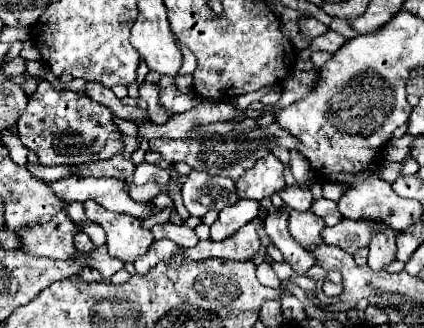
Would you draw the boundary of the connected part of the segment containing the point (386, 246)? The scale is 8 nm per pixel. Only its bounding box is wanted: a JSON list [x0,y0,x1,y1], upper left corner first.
[368,228,396,272]

